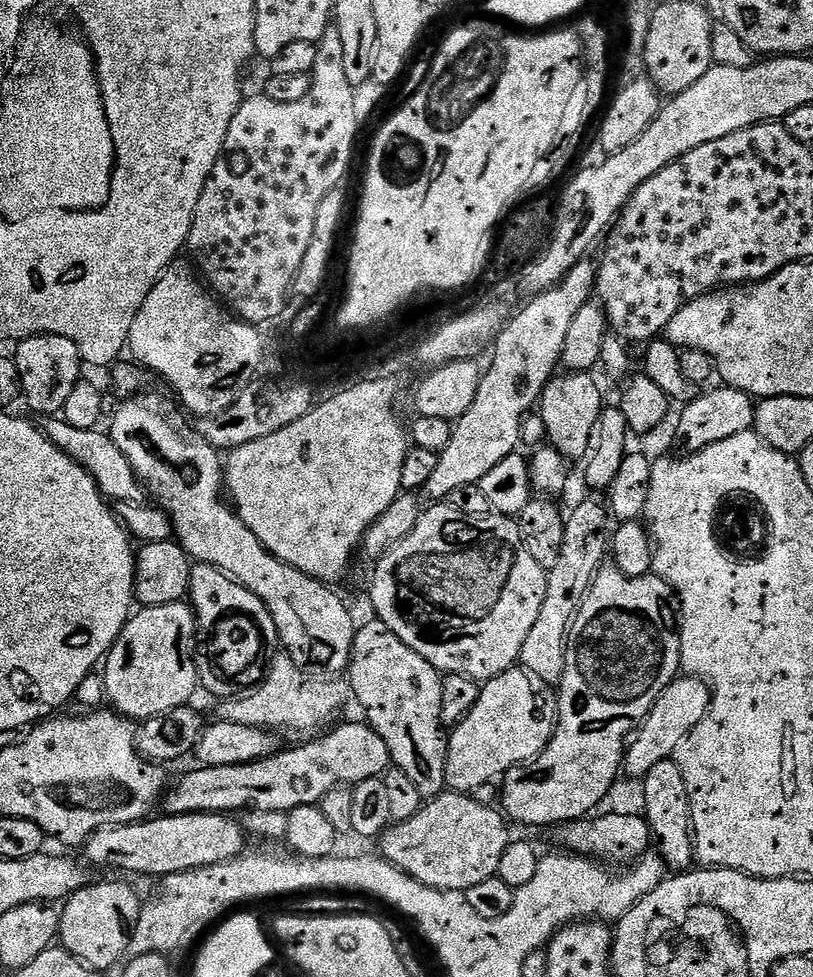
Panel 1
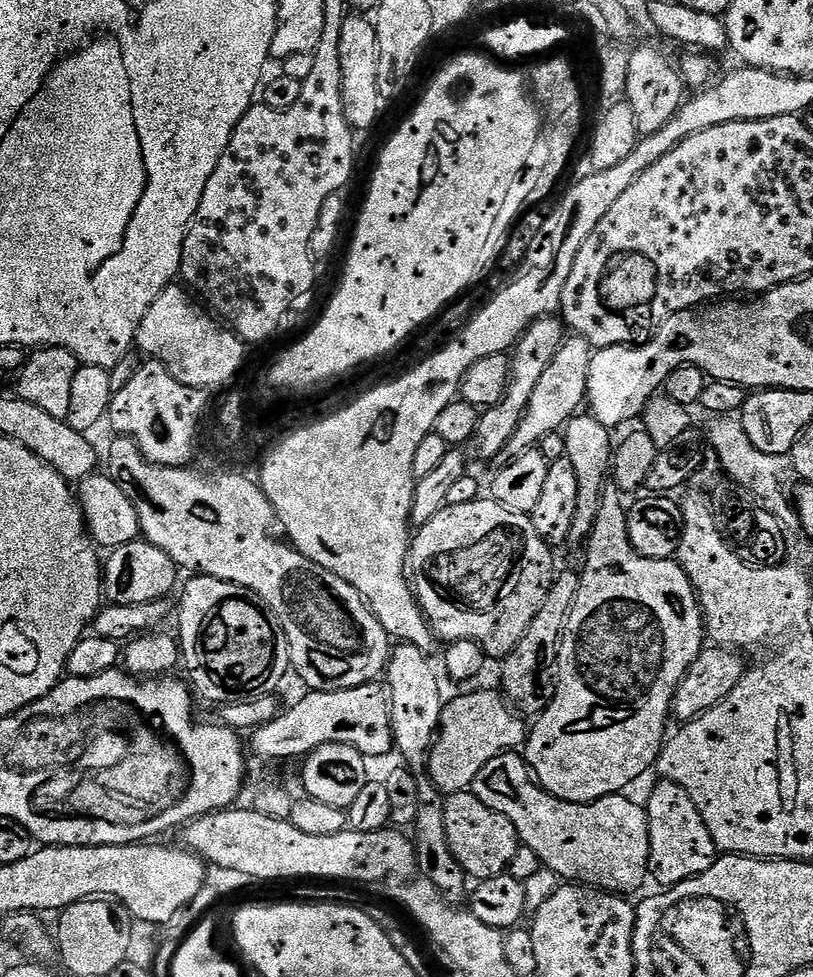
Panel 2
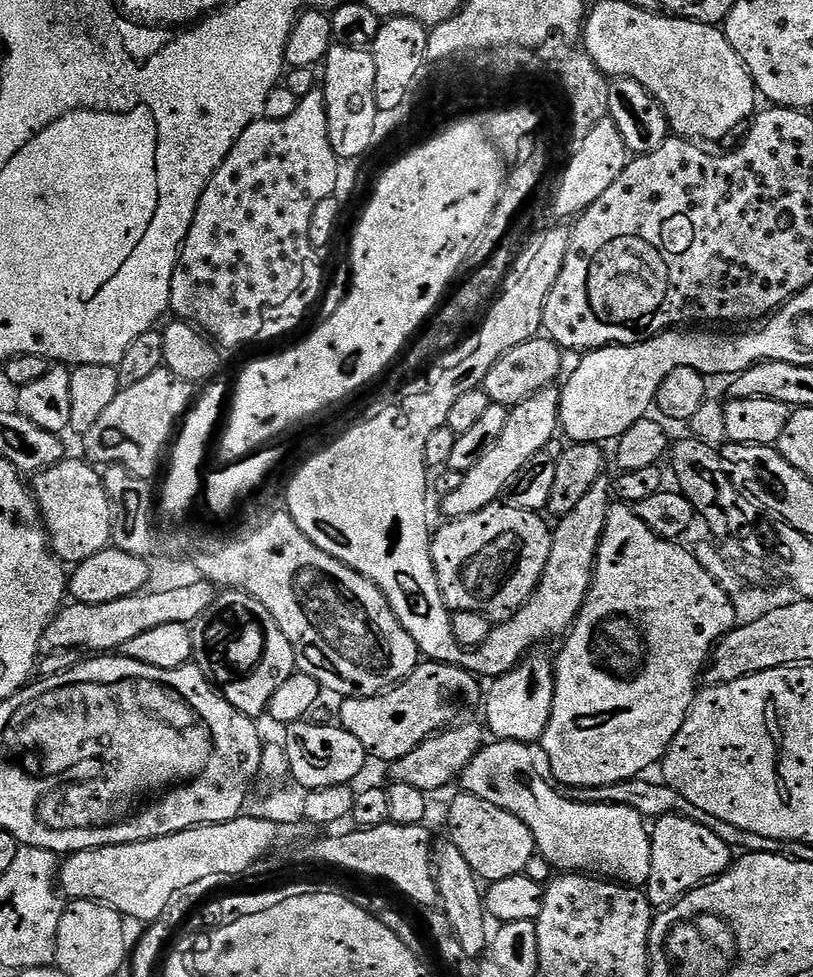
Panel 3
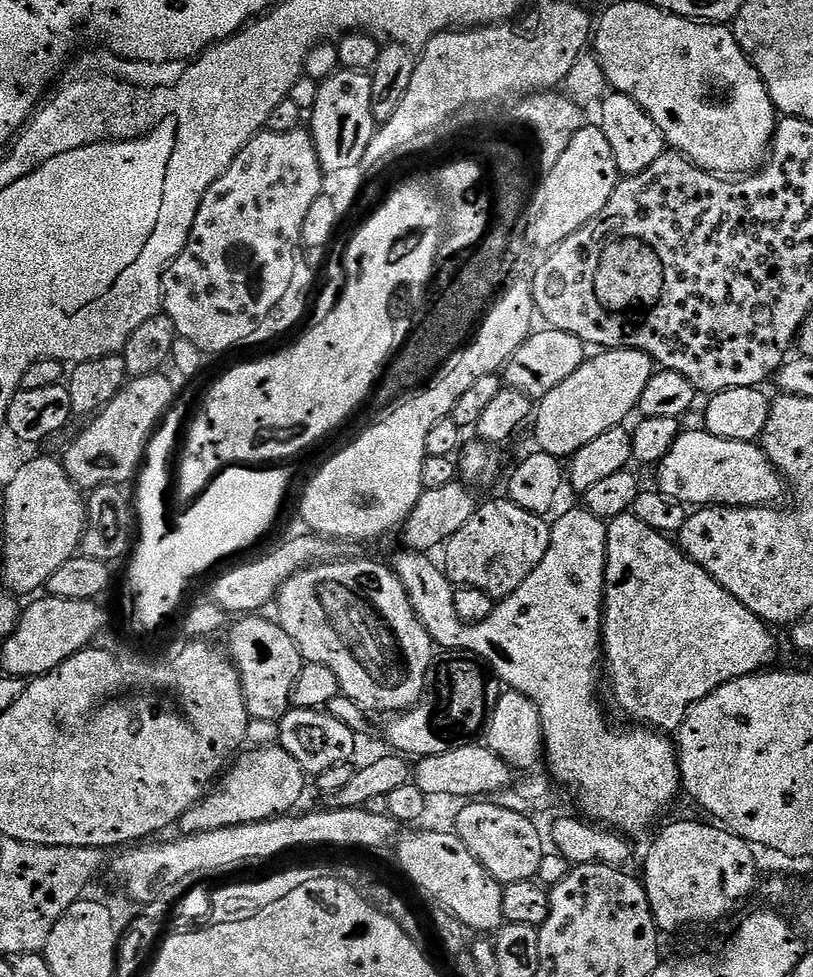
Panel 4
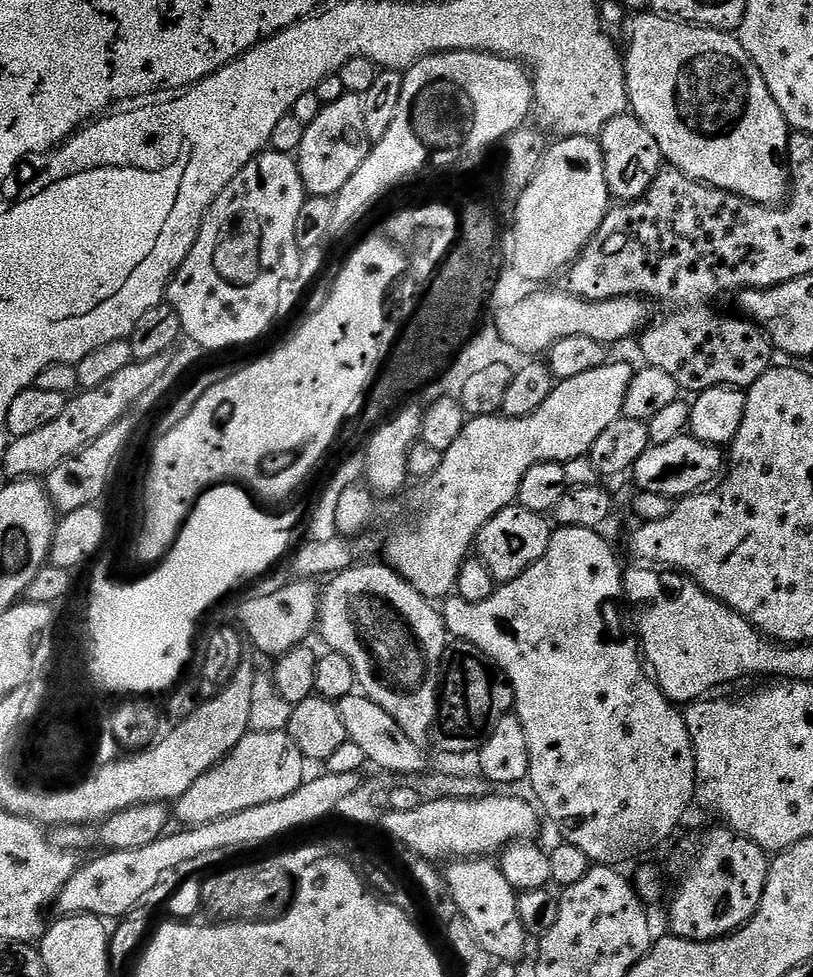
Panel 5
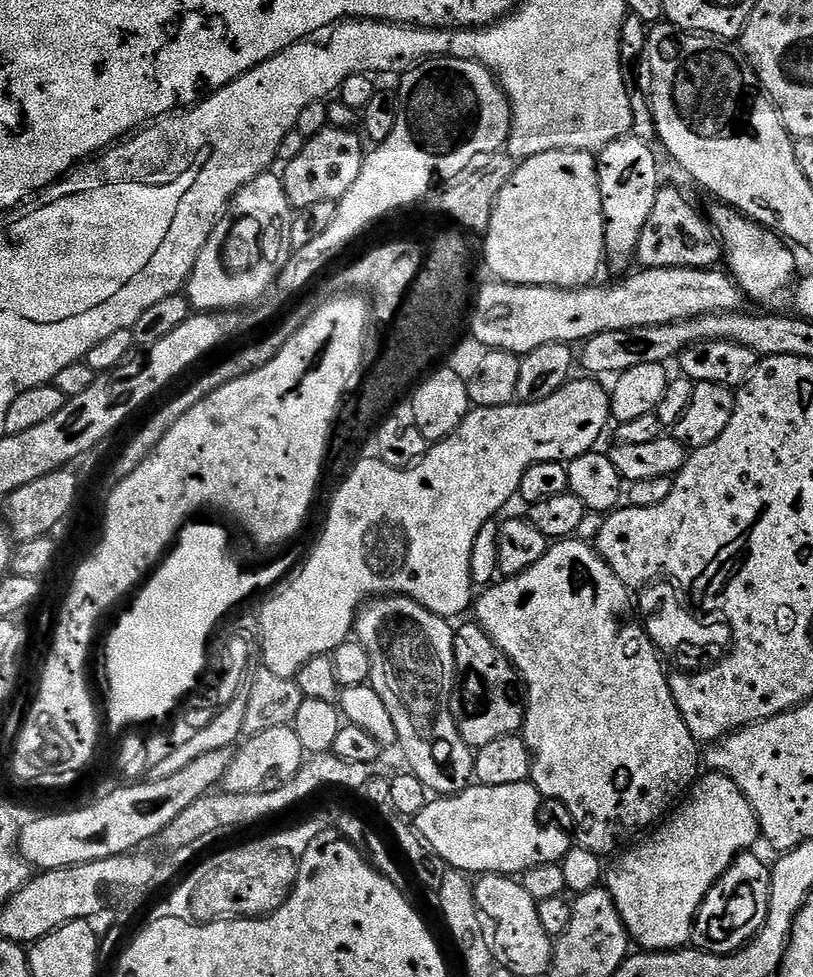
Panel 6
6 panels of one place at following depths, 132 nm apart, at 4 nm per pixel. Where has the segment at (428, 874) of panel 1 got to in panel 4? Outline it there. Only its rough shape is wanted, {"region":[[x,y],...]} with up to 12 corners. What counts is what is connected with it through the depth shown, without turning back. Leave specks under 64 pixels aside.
{"region":[[468,802],[455,833],[502,884],[536,880],[531,815]]}

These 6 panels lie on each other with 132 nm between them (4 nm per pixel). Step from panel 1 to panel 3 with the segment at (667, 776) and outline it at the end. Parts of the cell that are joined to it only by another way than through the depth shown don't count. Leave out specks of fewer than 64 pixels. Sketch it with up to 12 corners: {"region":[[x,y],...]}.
{"region":[[690,817],[650,828],[653,909],[728,871],[733,849]]}

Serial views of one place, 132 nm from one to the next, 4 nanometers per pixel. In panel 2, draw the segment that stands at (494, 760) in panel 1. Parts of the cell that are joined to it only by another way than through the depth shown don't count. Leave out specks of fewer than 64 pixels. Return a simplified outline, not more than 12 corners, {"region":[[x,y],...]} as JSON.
{"region":[[499,691],[445,703],[428,753],[439,792],[469,791],[525,743]]}

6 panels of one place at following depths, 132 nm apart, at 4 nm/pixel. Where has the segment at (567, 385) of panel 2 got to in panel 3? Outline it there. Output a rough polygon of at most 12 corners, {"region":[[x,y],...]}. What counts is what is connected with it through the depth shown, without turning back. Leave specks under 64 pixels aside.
{"region":[[560,390],[509,409],[493,449],[441,499],[447,519],[497,503],[559,429]]}

